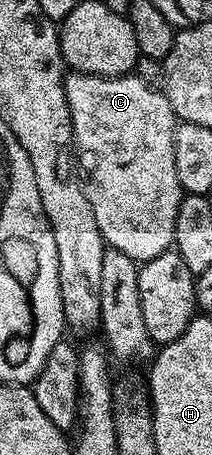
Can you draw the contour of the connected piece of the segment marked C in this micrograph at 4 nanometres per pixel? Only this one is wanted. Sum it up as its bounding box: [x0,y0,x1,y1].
[63,73,185,264]

